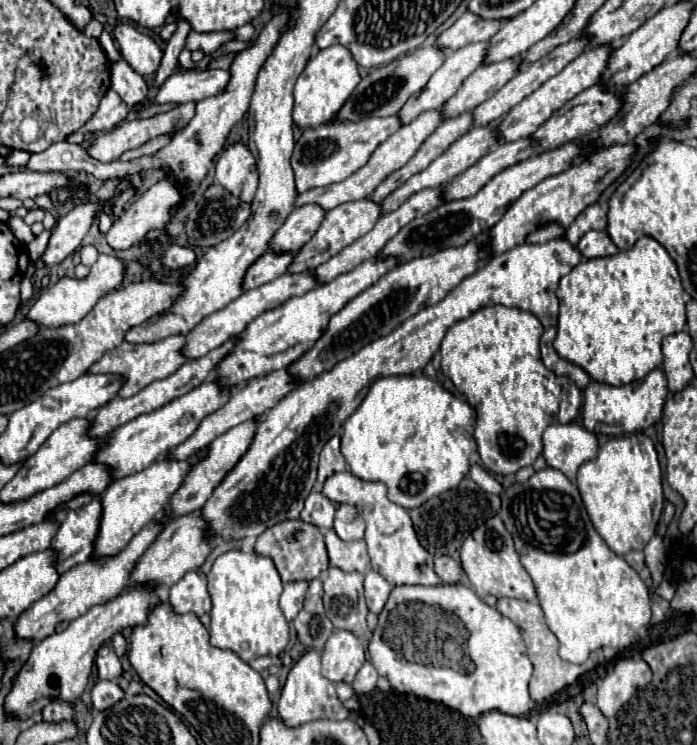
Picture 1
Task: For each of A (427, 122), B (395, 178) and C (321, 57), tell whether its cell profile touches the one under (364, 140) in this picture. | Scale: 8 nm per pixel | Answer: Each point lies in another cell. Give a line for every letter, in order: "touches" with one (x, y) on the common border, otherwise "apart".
A: touches (354, 171)
B: apart
C: touches (317, 126)

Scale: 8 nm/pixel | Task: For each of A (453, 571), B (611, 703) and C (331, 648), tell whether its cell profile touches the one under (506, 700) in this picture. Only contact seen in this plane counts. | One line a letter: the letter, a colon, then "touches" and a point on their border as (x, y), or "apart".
A: touches (451, 583)
B: apart
C: touches (366, 651)

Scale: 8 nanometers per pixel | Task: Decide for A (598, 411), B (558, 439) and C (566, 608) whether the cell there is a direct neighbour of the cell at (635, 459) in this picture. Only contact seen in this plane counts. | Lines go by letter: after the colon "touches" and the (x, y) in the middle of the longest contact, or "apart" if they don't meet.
A: touches (632, 433)
B: touches (585, 462)
C: touches (593, 524)

